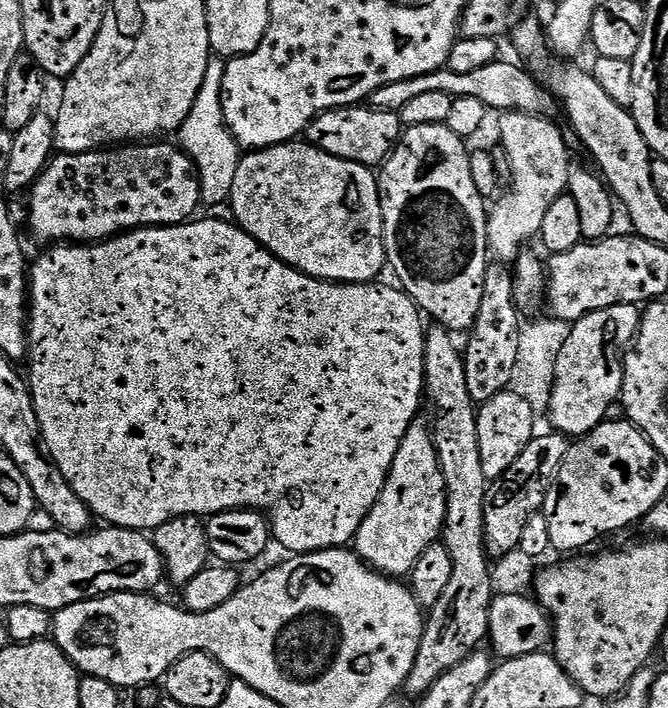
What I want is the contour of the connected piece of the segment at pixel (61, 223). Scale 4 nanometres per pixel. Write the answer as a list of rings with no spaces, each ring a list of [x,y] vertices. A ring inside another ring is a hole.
[[[129,142],[123,146],[108,146],[94,152],[65,152],[53,155],[43,174],[32,185],[28,196],[28,224],[40,240],[75,242],[87,246],[137,228],[155,228],[183,224],[197,215],[202,191],[196,164],[183,147],[160,142]]]

